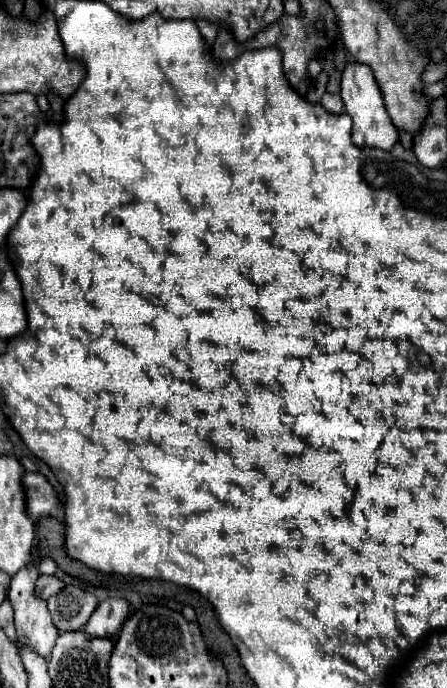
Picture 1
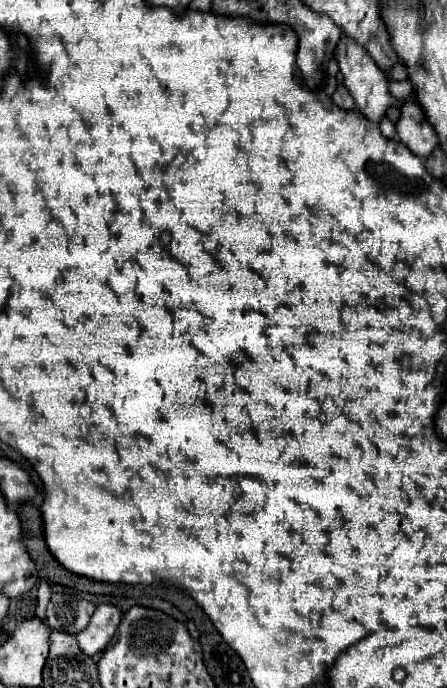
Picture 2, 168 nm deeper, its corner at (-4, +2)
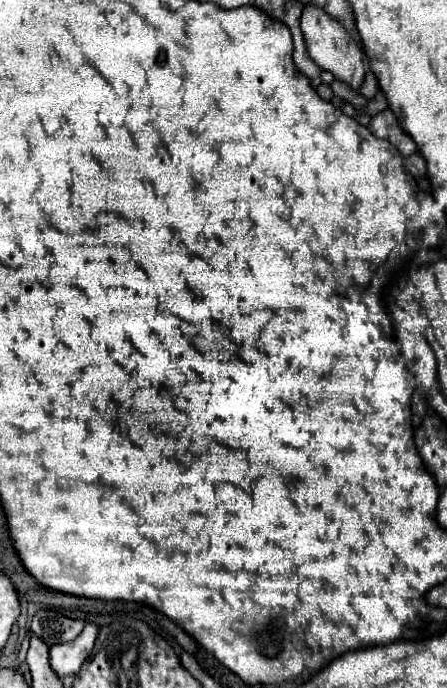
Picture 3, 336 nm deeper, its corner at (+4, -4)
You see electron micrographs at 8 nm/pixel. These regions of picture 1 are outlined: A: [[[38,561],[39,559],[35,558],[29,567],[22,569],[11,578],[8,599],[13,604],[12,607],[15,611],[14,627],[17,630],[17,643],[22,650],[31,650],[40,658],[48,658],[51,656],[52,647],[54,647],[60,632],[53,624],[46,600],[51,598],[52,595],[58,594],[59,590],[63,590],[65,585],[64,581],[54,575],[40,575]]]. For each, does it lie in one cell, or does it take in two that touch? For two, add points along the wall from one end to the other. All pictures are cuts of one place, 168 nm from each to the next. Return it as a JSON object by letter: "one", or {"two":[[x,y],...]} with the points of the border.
{"A":{"two":[[40,575],[34,582],[33,590],[37,597],[45,601]]}}

